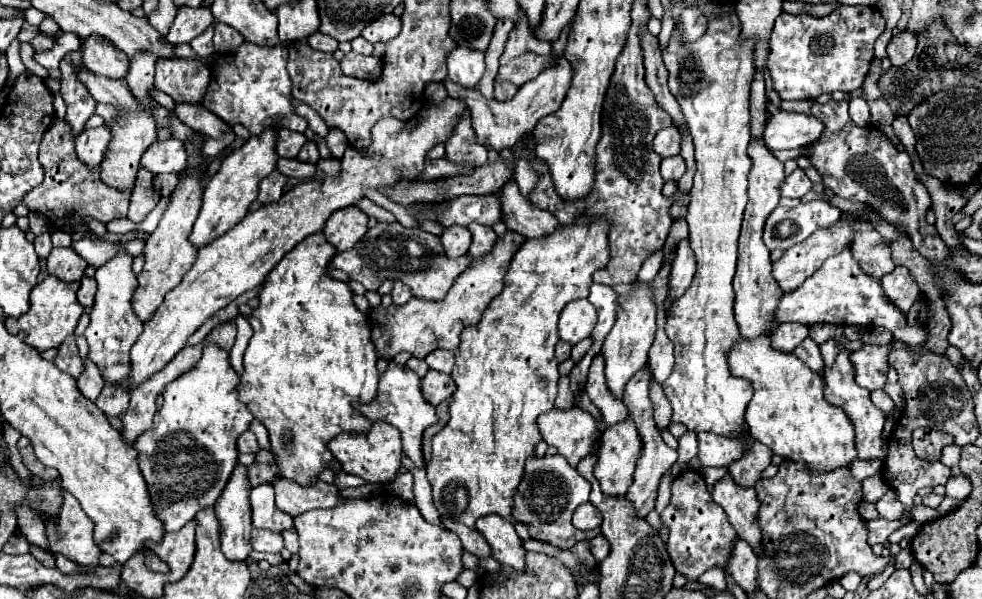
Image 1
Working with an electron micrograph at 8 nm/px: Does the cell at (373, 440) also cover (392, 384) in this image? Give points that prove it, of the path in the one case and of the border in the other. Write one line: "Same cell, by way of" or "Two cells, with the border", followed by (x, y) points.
Two cells, with the border (373, 422), (384, 422), (385, 424), (393, 425), (394, 427), (396, 427), (396, 429), (398, 429), (398, 431), (400, 431), (402, 436), (403, 454)

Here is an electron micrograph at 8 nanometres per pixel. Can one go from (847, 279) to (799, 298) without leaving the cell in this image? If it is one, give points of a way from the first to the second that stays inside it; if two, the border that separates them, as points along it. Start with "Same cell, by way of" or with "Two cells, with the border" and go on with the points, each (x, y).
Same cell, by way of (824, 293)

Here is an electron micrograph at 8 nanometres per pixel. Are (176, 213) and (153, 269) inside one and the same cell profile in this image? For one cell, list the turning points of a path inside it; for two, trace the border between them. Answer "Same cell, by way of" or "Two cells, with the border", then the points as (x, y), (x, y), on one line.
Same cell, by way of (167, 242)

